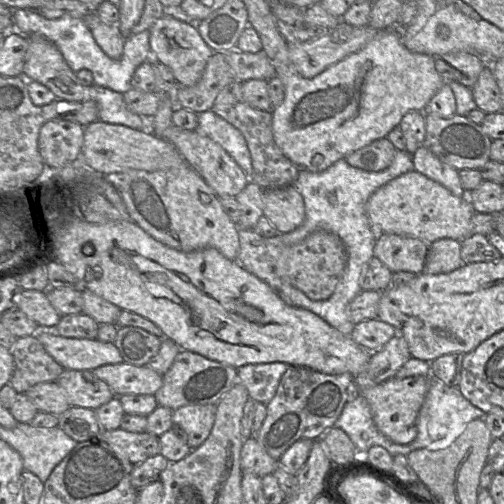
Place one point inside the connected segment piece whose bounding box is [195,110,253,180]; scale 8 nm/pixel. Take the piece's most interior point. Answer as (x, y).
(211, 125)

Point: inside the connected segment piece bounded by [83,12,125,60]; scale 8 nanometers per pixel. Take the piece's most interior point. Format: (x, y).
(108, 37)

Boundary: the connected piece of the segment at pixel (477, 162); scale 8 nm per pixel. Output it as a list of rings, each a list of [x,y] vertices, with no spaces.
[[[425,114],[426,136],[423,145],[442,162],[455,168],[481,169],[490,160],[492,139],[483,131],[480,124],[475,124],[466,116],[453,115],[441,118],[434,114]]]

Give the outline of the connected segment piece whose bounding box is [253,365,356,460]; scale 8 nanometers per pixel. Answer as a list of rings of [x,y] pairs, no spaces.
[[[290,365],[281,377],[275,396],[266,405],[267,413],[260,429],[253,436],[272,458],[279,460],[297,440],[318,440],[334,427],[345,404],[355,394],[354,376],[349,373],[331,375]]]

